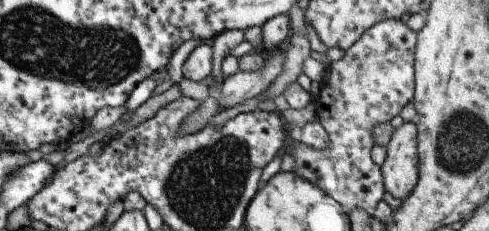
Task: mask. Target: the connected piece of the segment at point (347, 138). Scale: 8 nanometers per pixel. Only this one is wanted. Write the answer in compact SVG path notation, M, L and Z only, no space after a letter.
M383 20L373 24L369 30L360 34L357 42L348 49L343 50L343 58L329 64L329 70L323 72L325 78L319 82L319 109L321 125L326 130L329 138L329 148L313 150L299 141L288 140L285 145L289 156L293 158L295 166L292 171L301 176L303 180L313 183L330 196L343 210L361 209L366 212L373 210L385 192L381 178L380 166L371 160L370 150L374 145L371 140L371 128L389 122L393 116L399 114L404 104L411 101L414 93L414 46L416 32L411 32L406 22L401 20Z

